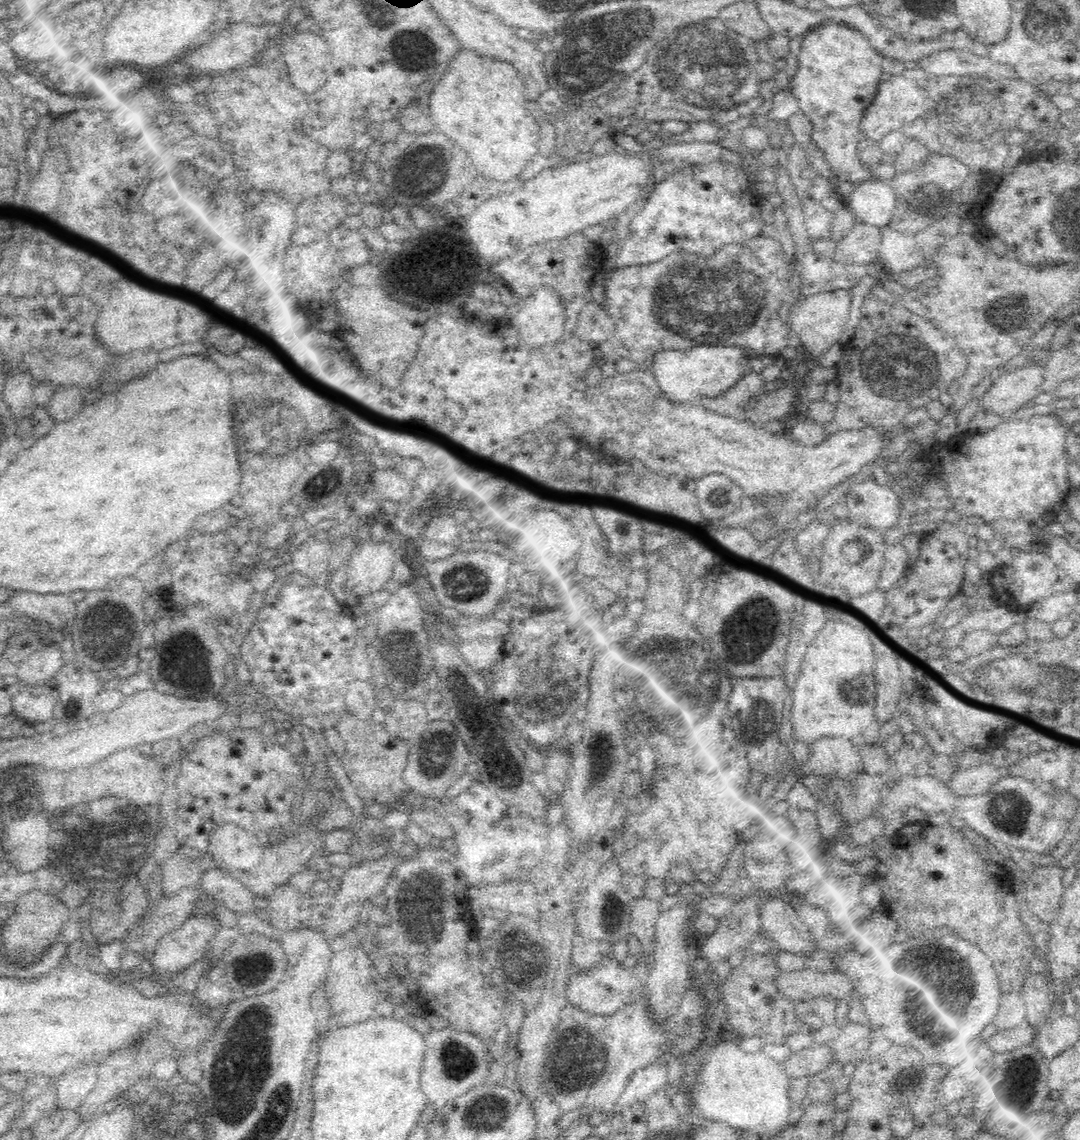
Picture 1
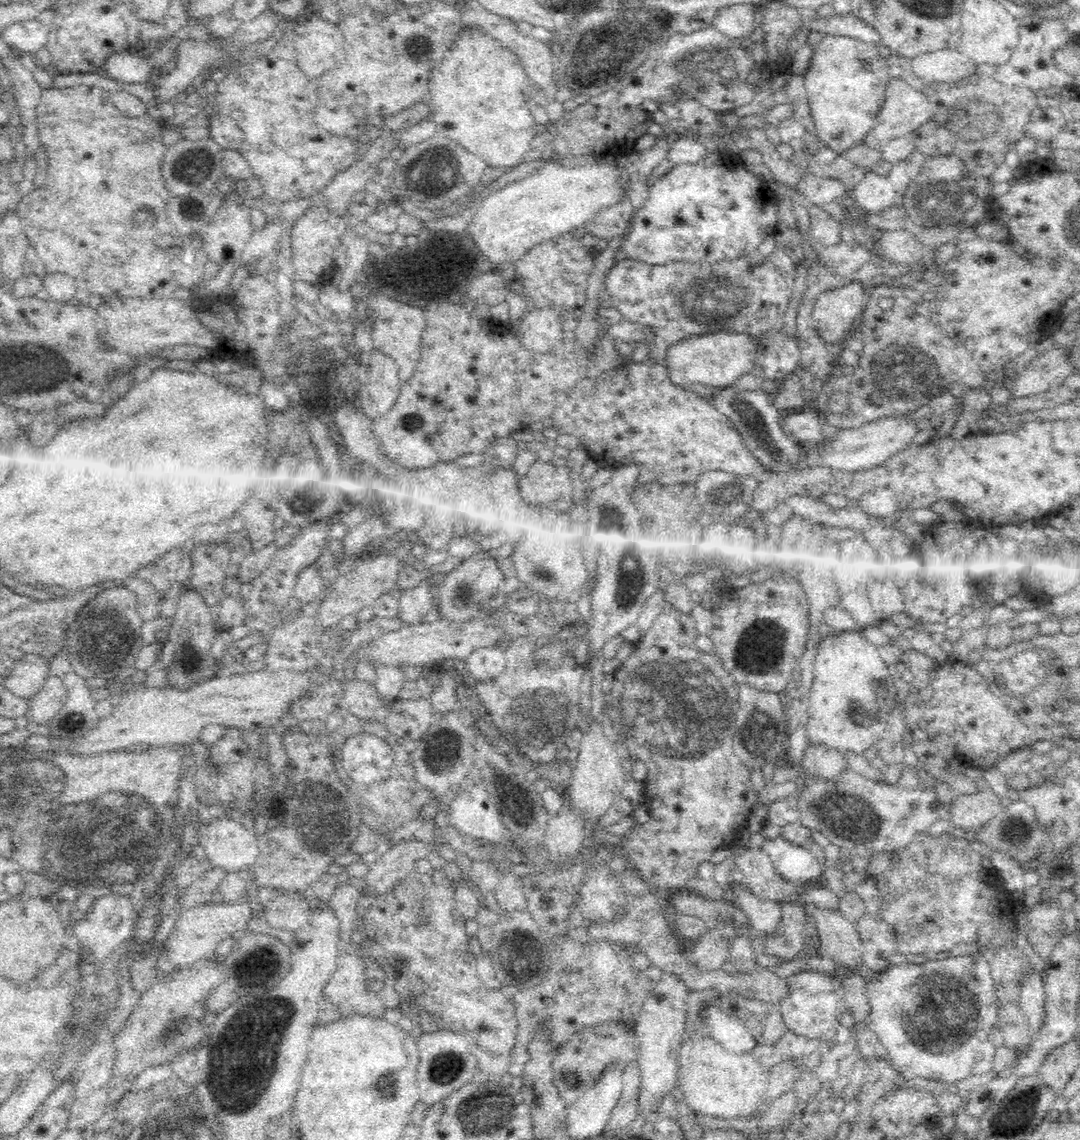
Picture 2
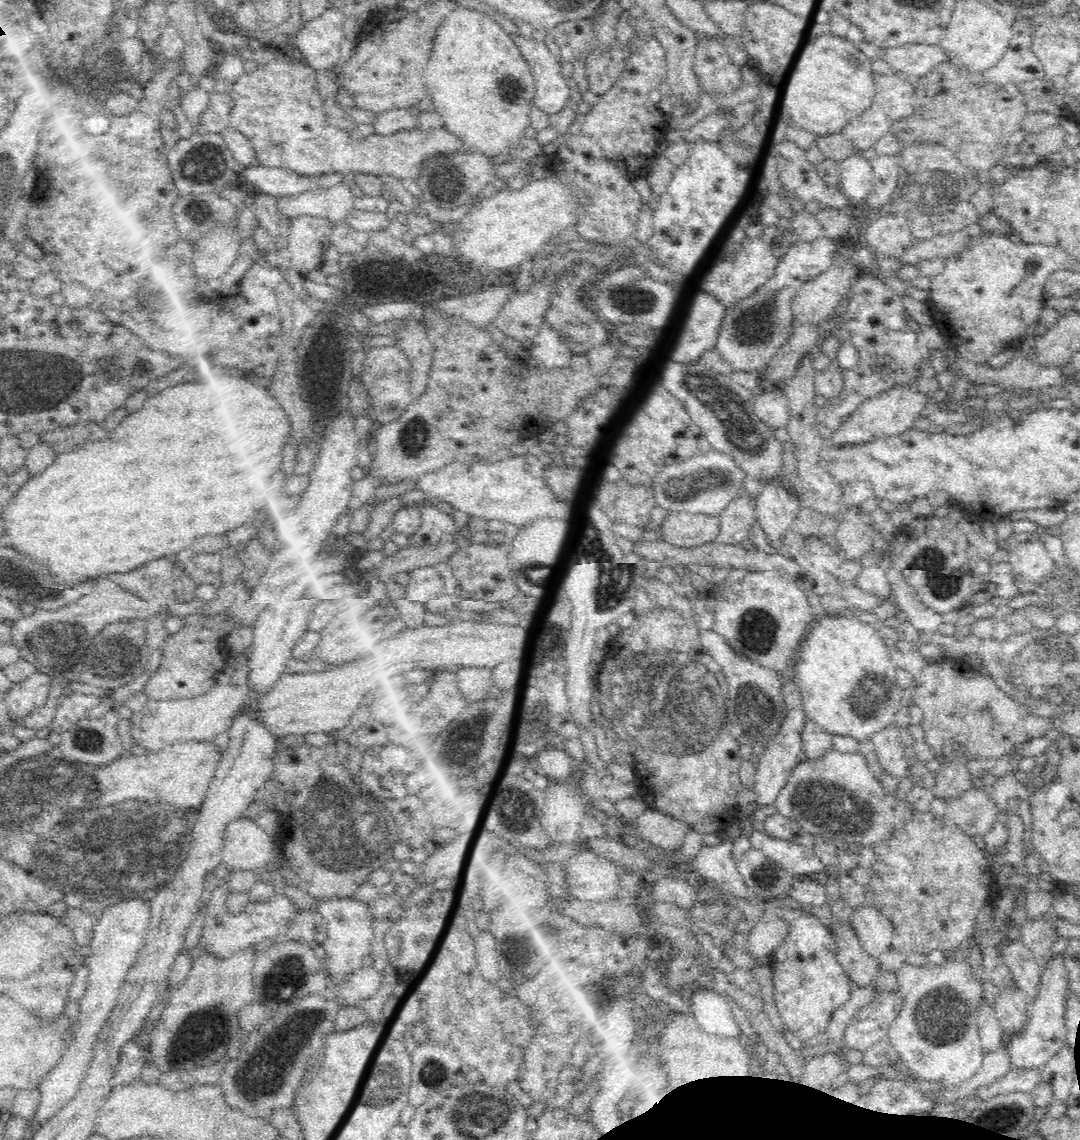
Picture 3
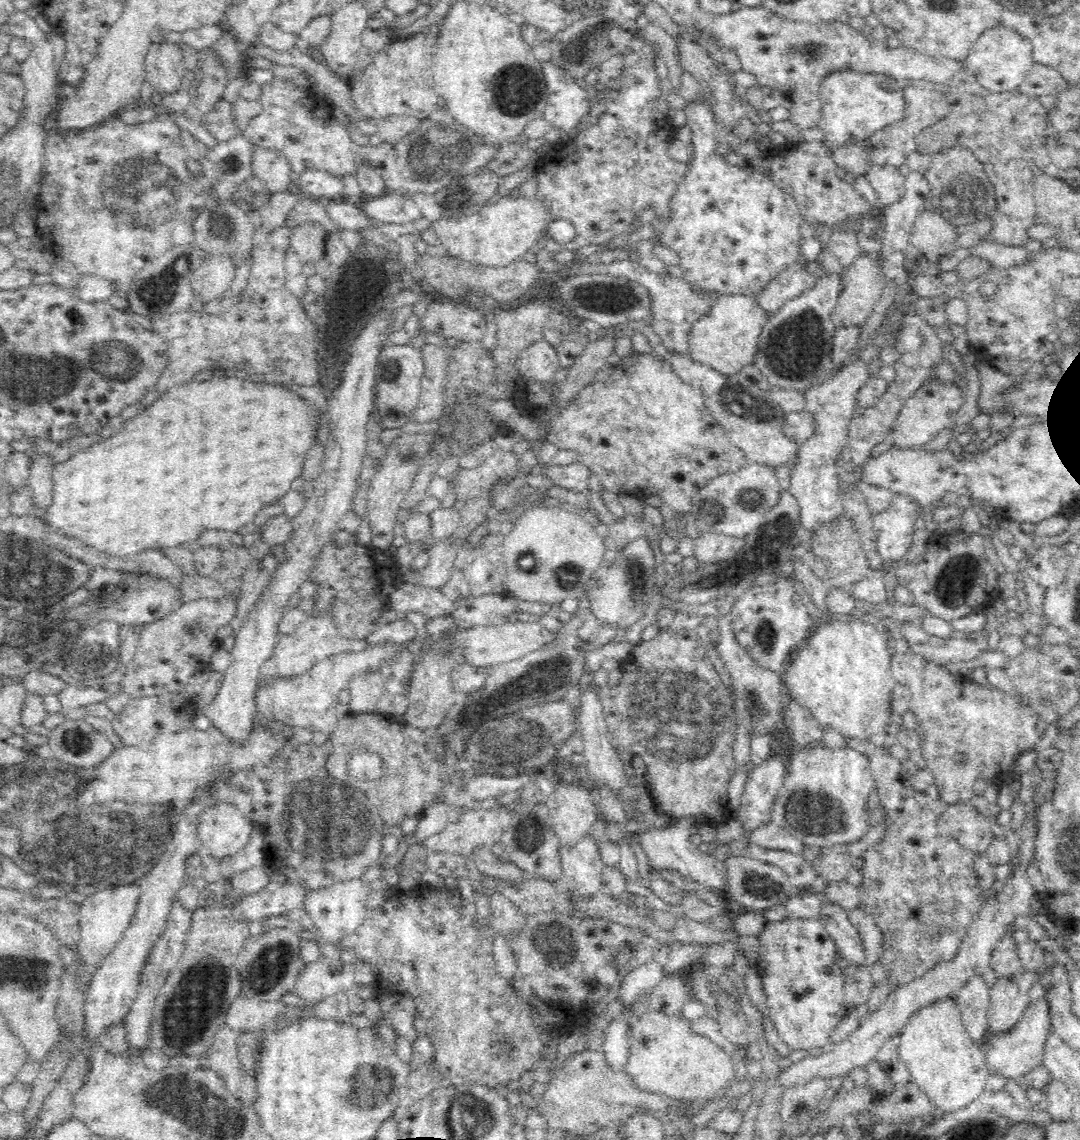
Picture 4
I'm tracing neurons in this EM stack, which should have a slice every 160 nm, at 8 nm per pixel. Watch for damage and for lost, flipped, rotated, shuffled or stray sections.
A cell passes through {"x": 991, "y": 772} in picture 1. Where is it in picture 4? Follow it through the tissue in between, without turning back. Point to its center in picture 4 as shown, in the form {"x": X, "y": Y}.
{"x": 967, "y": 826}

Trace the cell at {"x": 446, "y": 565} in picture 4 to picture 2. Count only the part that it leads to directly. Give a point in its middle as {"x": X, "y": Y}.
{"x": 413, "y": 605}

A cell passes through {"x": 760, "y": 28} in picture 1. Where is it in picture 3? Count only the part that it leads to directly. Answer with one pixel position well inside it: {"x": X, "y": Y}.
{"x": 728, "y": 15}

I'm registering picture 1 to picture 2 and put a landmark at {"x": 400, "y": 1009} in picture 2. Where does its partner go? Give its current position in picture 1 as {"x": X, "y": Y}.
{"x": 401, "y": 1010}

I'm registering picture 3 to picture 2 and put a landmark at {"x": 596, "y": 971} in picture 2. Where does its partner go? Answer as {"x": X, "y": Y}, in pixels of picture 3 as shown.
{"x": 589, "y": 962}

